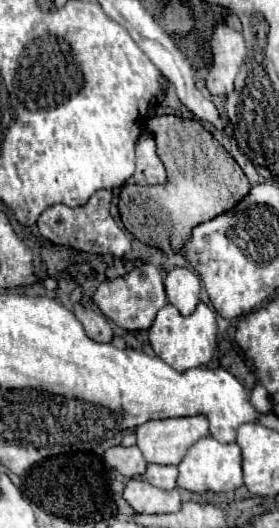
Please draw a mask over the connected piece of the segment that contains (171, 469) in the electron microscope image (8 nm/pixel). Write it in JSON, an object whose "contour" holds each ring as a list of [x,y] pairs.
{"contour":[[[149,465],[145,471],[145,479],[159,489],[175,489],[177,467],[175,465]]]}

